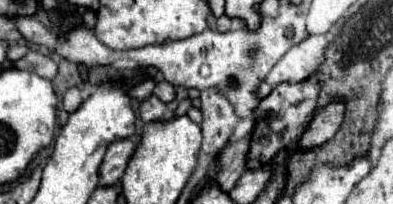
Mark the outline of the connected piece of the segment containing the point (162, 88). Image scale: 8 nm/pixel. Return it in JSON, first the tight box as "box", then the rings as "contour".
{"box":[153,80,175,102],"contour":[[[161,80],[161,82],[157,82],[157,84],[155,84],[153,94],[155,94],[161,102],[171,102],[171,100],[175,98],[173,84],[169,84],[169,82],[165,82],[165,80]]]}

